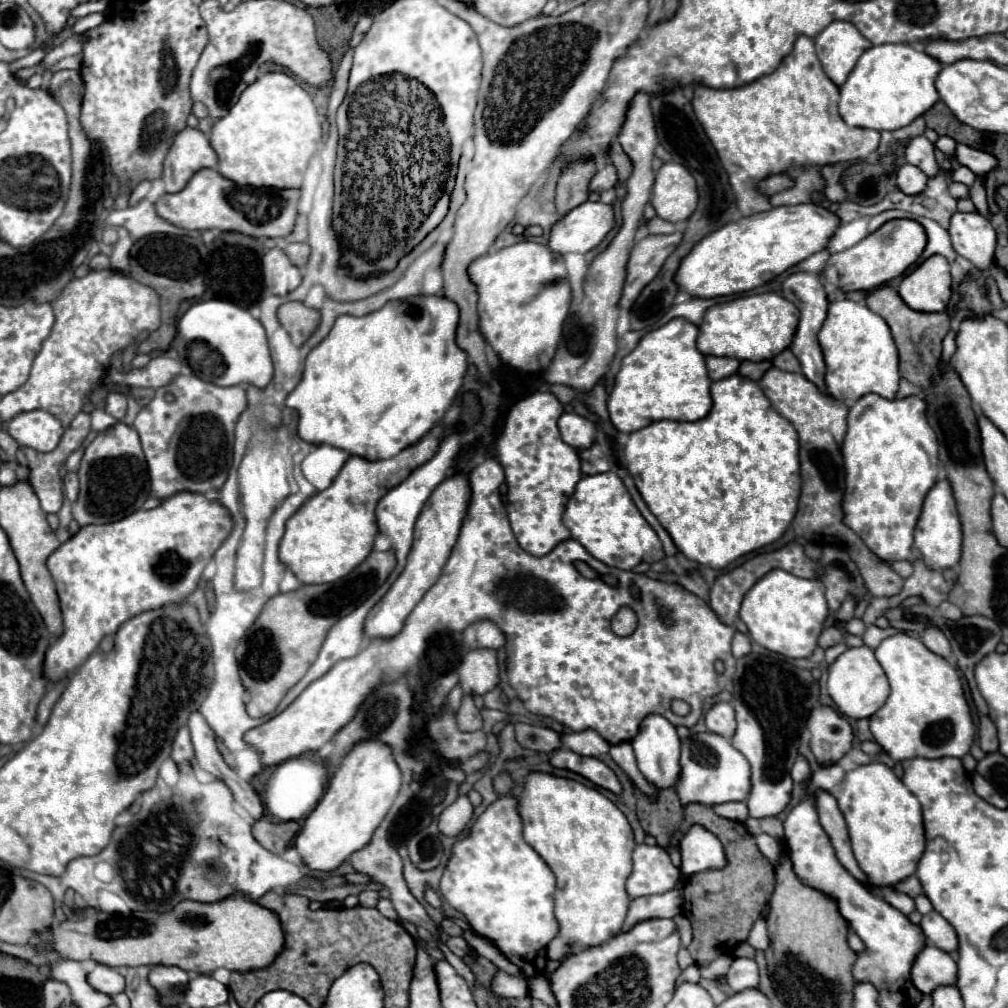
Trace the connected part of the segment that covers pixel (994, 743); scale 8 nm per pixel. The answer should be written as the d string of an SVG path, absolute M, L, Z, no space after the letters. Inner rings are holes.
M979 715L979 745L985 753L993 753L999 747L997 729L987 715Z

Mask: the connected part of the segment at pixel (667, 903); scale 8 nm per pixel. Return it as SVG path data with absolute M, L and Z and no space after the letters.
M677 883L673 889L661 895L647 895L647 897L637 897L629 905L629 913L623 925L623 931L631 929L631 925L653 919L653 917L675 917L681 911L683 905L683 885Z

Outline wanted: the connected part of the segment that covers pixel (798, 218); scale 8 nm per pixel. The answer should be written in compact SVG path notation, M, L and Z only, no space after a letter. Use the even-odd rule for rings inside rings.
M813 203L773 207L765 213L741 217L739 221L727 223L715 233L703 237L691 249L691 253L681 259L675 273L675 283L679 291L685 291L697 299L727 297L751 291L801 263L809 255L819 253L837 227L837 215Z

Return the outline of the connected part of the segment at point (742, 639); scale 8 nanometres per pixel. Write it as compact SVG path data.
M735 633L735 637L733 637L733 657L739 659L739 657L745 657L749 653L751 653L749 637L743 635L743 633Z

